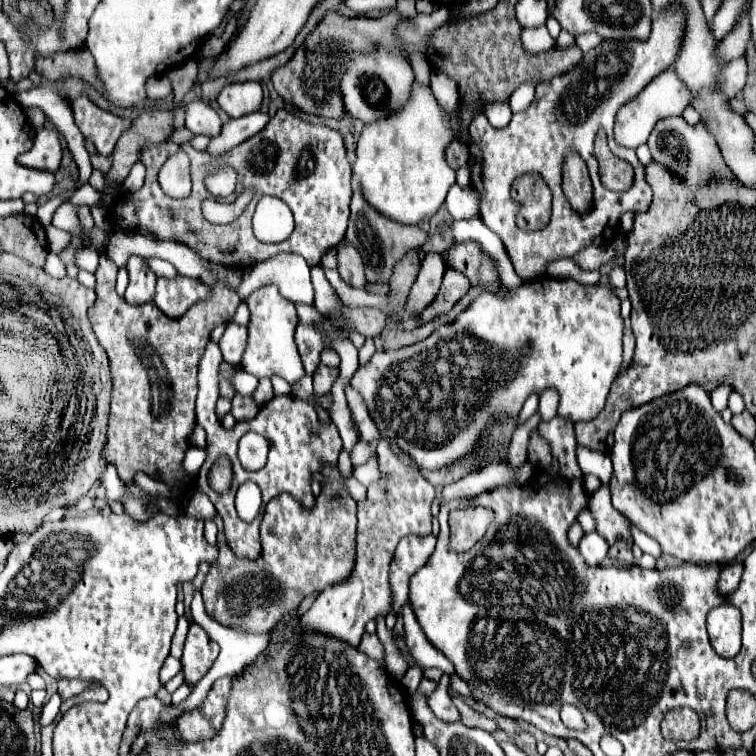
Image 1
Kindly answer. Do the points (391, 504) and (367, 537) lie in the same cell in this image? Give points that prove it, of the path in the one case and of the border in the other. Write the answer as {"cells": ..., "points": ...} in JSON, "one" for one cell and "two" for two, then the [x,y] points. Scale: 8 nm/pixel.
{"cells":"one","points":[[384,520]]}

